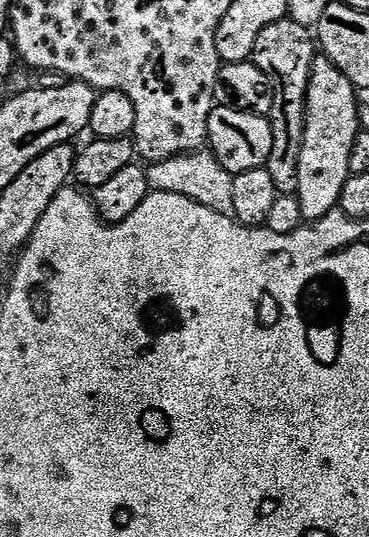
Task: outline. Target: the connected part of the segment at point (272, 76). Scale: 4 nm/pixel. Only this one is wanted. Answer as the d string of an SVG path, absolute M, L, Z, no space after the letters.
M290 17L269 24L261 36L257 36L253 61L265 76L275 84L275 99L269 115L273 128L273 152L269 152L266 169L273 176L280 194L295 194L298 188L298 160L303 142L303 115L306 110L307 85L311 66L317 55L317 42L308 27L291 21Z

